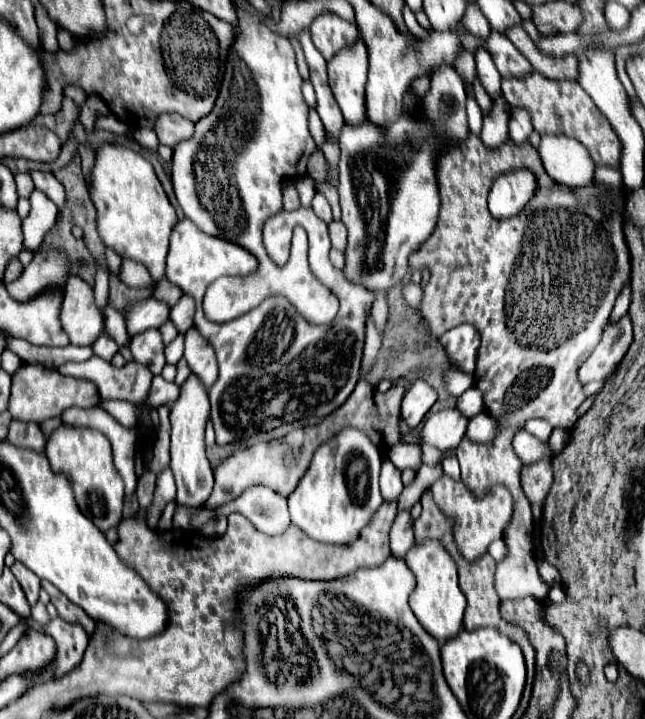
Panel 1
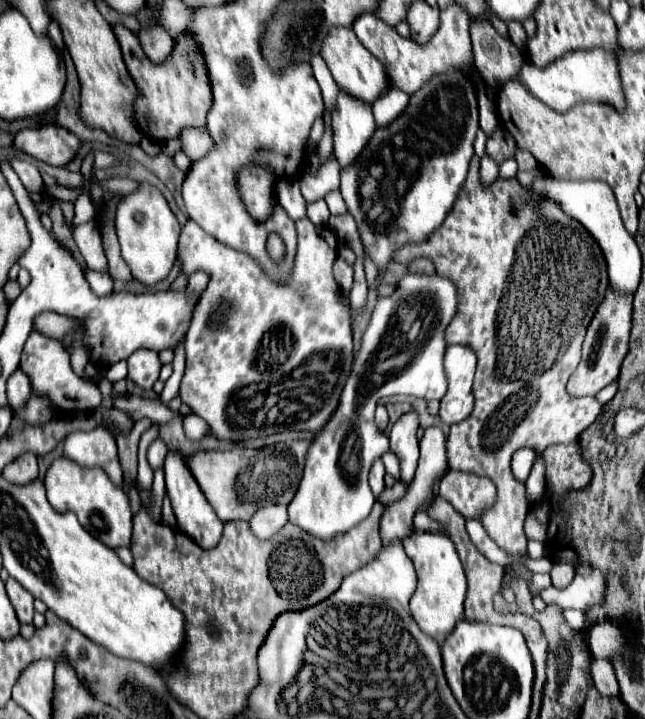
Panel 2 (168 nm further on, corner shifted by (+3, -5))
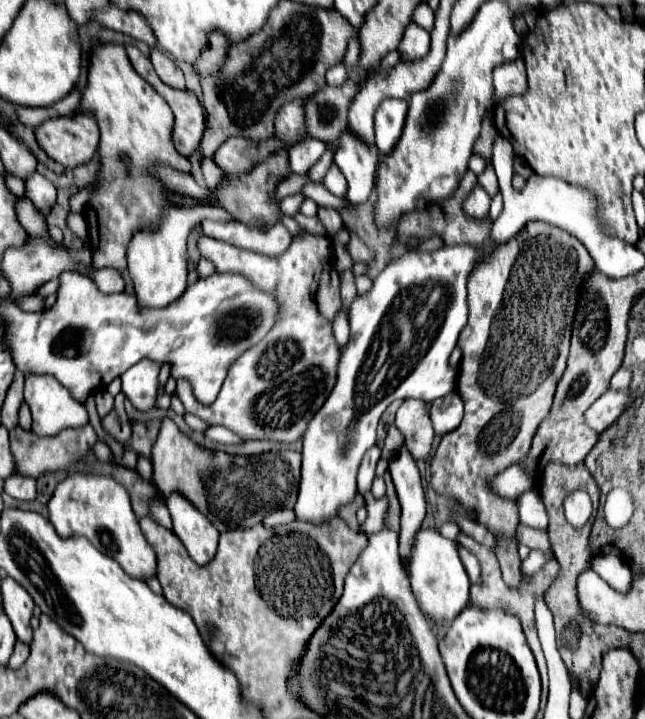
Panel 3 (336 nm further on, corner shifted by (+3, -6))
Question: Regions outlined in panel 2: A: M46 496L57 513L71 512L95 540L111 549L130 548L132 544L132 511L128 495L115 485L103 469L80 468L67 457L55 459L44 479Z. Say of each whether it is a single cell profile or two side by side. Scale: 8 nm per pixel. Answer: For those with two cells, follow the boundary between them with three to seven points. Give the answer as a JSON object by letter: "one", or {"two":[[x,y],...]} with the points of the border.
{"A":"one"}

